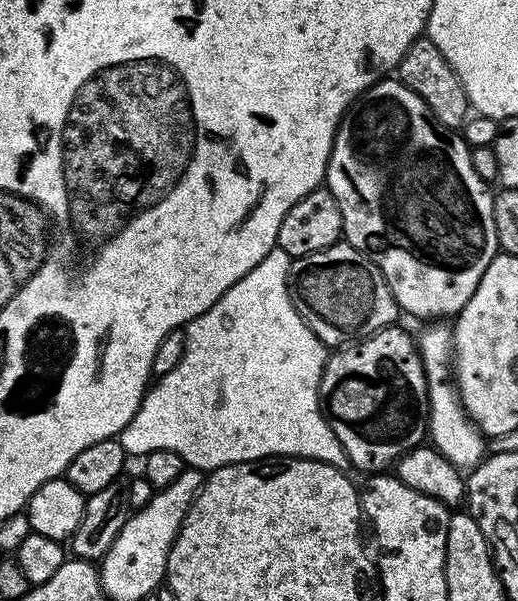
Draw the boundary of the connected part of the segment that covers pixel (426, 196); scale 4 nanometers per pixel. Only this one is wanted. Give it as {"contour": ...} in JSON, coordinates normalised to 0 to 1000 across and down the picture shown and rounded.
{"contour":[[[768,133],[728,136],[680,170],[678,181],[664,190],[662,201],[654,206],[654,218],[647,221],[647,238],[631,275],[627,309],[643,319],[651,333],[651,346],[658,346],[662,396],[732,448],[736,459],[747,468],[751,486],[761,493],[763,504],[780,524],[795,522],[801,529],[824,529],[817,532],[863,532],[884,524],[886,516],[898,512],[898,506],[905,506],[905,493],[921,486],[921,473],[929,473],[929,459],[936,459],[936,446],[944,446],[958,423],[965,421],[959,406],[959,379],[952,373],[956,326],[950,311],[932,303],[929,293],[921,293],[921,285],[913,281],[909,245],[880,218],[853,210],[832,191],[832,181],[824,178],[820,166],[813,166],[813,160],[805,160],[805,153],[797,153],[780,136]]]}

